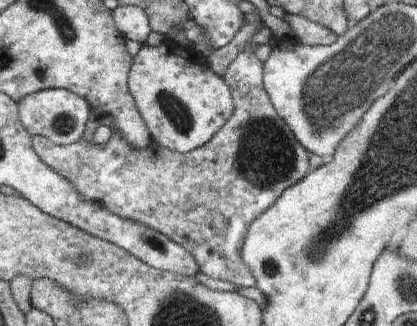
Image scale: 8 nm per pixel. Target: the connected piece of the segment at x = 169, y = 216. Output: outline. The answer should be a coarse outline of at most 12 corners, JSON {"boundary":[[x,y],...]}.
{"boundary":[[265,24],[207,144],[62,147],[44,164],[122,220],[254,288],[248,226],[312,171],[263,86]]}

